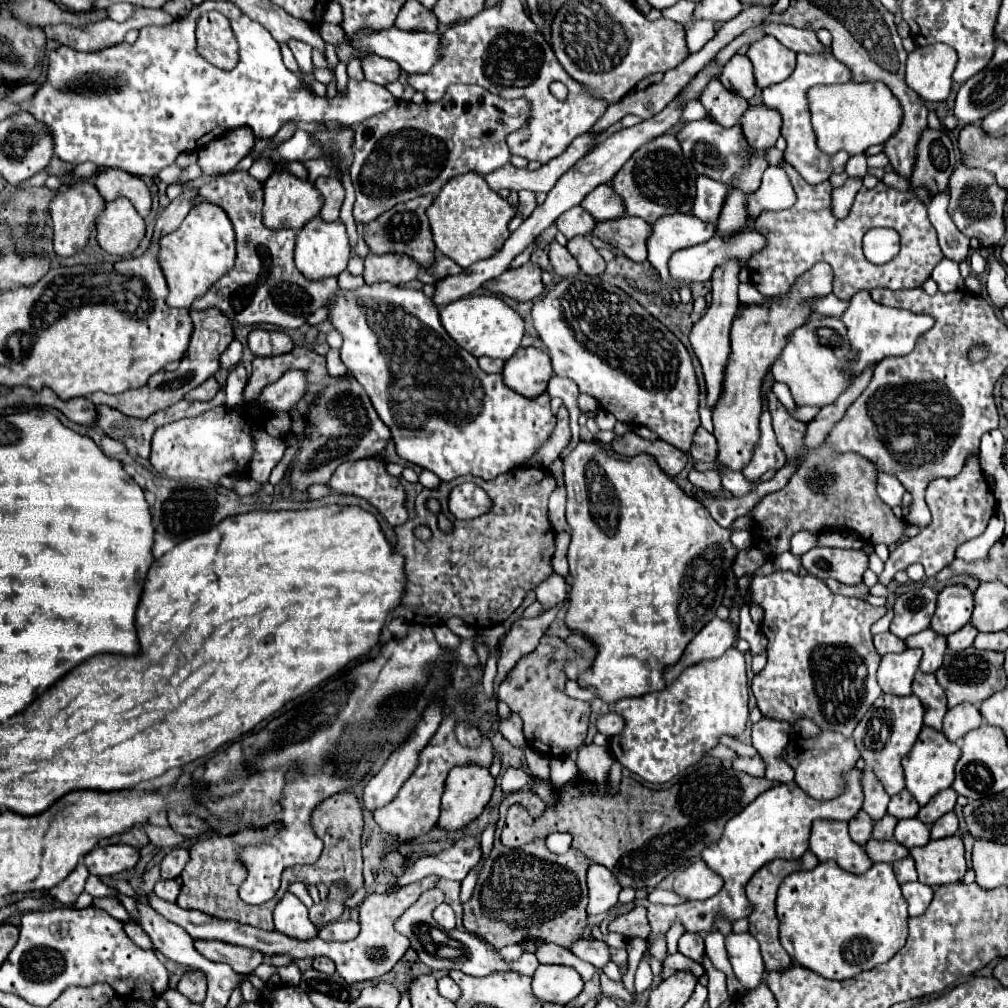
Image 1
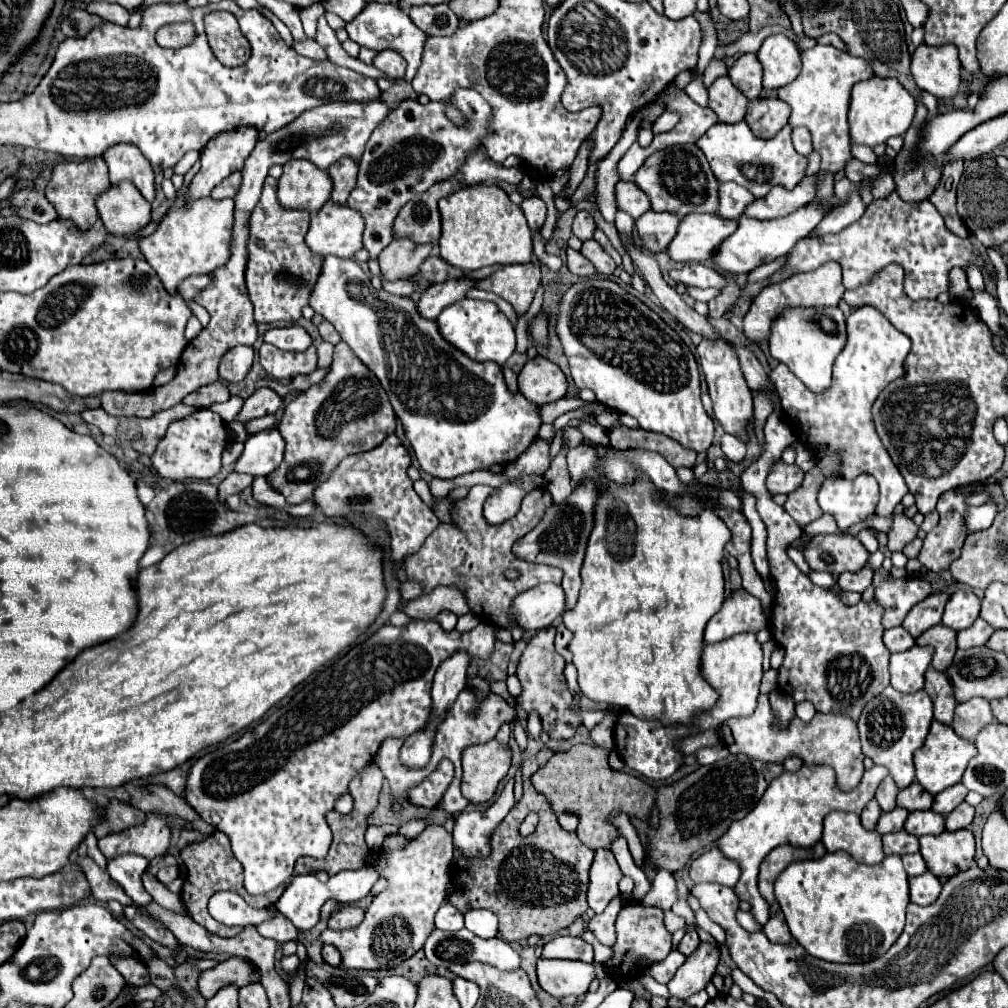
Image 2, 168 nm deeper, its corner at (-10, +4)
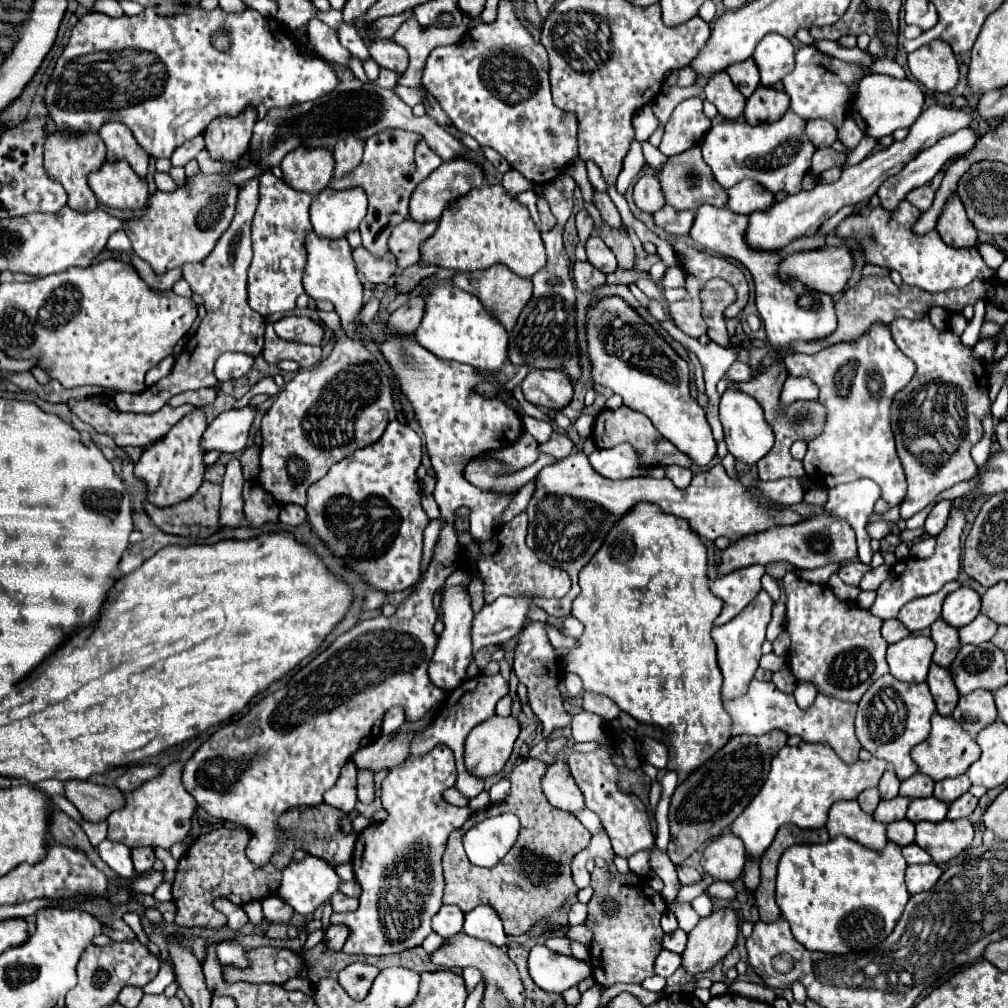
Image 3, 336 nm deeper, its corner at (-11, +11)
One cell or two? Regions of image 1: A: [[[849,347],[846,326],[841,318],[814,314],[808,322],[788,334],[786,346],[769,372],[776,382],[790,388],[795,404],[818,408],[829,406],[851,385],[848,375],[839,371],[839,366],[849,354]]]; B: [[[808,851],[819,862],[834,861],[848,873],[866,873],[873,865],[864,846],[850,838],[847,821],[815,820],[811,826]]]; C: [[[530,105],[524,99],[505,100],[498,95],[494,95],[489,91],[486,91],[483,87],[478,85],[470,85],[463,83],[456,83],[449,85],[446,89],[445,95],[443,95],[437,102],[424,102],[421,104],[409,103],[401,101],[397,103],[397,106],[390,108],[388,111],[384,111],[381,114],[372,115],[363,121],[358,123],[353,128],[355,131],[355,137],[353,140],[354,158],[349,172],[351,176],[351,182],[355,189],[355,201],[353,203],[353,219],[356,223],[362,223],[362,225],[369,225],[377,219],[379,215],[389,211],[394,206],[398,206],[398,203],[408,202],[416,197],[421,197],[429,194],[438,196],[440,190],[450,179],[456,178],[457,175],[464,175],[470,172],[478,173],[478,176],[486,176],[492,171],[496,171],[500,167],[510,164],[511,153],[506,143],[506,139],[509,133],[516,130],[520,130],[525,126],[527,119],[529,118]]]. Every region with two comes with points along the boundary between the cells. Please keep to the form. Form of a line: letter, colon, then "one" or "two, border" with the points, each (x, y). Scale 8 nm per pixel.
A: one
B: one
C: one

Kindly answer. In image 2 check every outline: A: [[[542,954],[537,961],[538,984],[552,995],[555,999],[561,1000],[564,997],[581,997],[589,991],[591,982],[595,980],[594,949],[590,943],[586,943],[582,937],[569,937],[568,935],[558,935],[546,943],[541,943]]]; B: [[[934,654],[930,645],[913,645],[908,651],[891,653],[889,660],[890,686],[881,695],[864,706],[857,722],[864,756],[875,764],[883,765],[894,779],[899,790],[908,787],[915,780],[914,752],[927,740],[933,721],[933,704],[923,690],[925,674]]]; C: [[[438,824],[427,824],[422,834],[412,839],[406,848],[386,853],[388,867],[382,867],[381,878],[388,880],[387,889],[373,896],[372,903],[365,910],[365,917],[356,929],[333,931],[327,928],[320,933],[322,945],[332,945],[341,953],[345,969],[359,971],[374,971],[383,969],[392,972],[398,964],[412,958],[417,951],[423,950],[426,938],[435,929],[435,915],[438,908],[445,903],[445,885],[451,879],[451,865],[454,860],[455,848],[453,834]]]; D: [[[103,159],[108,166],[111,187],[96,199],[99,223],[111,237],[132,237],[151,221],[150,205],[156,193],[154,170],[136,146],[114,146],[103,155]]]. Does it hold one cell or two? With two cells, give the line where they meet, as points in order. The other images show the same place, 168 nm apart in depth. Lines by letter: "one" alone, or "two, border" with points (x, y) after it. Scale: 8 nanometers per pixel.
A: two, border (541, 958), (576, 959), (590, 963)
B: two, border (890, 686), (905, 693), (922, 690)
C: one
D: two, border (111, 186), (122, 181), (130, 181), (150, 203)

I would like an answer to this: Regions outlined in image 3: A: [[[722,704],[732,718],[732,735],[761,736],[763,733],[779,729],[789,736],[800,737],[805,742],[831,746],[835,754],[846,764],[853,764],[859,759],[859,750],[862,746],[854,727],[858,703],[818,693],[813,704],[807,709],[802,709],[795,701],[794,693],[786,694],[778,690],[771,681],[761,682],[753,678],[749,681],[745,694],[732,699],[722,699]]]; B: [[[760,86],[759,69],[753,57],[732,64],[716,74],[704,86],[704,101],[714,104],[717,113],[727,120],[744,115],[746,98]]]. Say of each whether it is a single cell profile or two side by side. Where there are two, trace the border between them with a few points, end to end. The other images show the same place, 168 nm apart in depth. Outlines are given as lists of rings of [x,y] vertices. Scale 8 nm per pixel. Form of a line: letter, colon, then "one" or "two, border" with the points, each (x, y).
A: one
B: two, border (727, 71), (726, 73), (732, 83), (745, 98)

